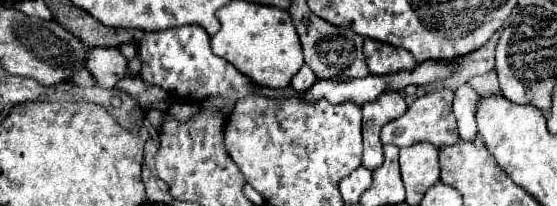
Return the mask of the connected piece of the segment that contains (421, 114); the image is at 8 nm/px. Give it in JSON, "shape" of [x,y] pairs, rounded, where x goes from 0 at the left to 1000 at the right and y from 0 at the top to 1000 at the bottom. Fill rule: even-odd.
{"shape":[[[786,432],[786,442],[772,442],[758,471],[747,471],[743,500],[732,519],[732,539],[707,578],[704,597],[693,597],[686,617],[682,675],[689,704],[704,694],[711,714],[732,714],[732,704],[747,704],[747,694],[776,694],[783,714],[790,714],[794,694],[819,694],[819,675],[826,665],[819,636],[819,578],[811,549],[811,481],[815,481],[815,442],[811,432]]]}

